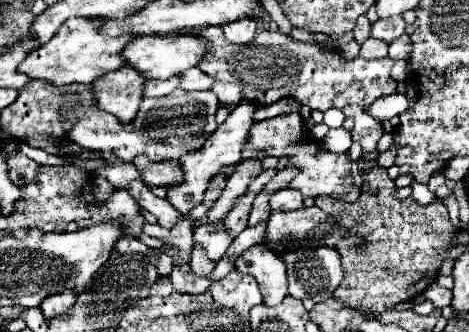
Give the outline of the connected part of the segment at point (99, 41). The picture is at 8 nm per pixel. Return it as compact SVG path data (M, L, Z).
M72 17L68 19L58 33L46 43L34 49L20 65L18 69L26 73L32 79L44 79L52 85L68 85L68 83L84 83L90 85L104 73L116 71L126 65L126 59L122 57L122 49L134 39L134 35L120 35L120 37L110 37L102 33L102 25L106 19L94 17Z

